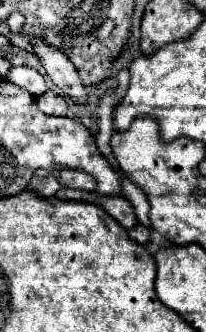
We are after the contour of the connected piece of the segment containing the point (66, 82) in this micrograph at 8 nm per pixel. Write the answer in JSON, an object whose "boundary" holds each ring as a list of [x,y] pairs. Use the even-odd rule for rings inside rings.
{"boundary":[[[31,37],[31,47],[35,57],[41,61],[41,65],[45,67],[49,79],[61,89],[61,93],[65,97],[69,97],[73,103],[77,105],[91,104],[88,101],[87,89],[79,79],[79,73],[75,71],[73,63],[67,59],[67,55],[59,49],[55,49],[53,45],[49,45],[47,41],[43,41],[41,37]]]}

